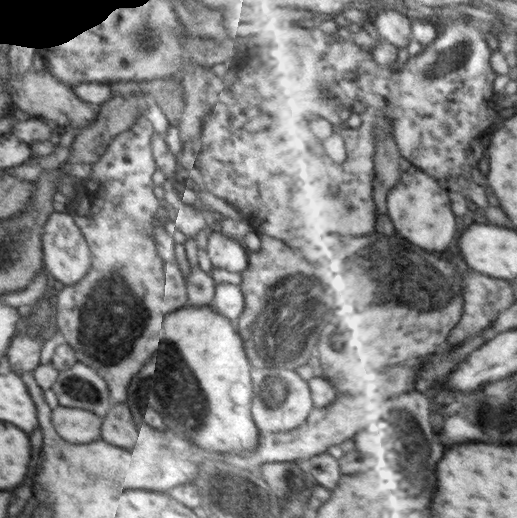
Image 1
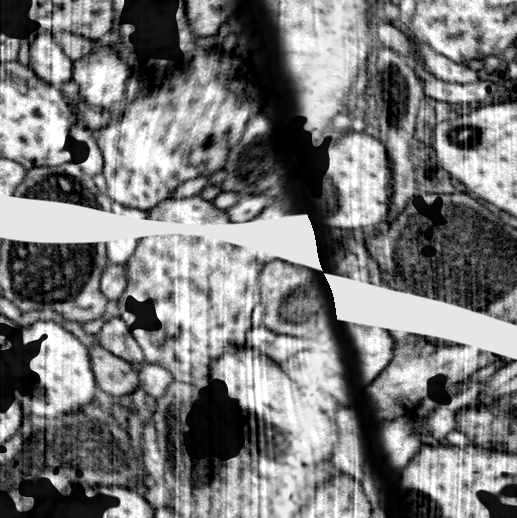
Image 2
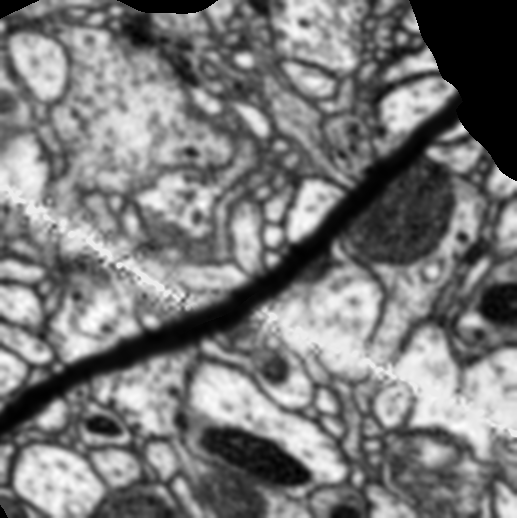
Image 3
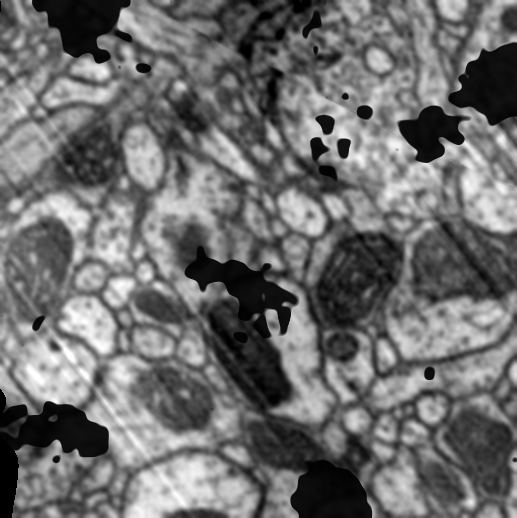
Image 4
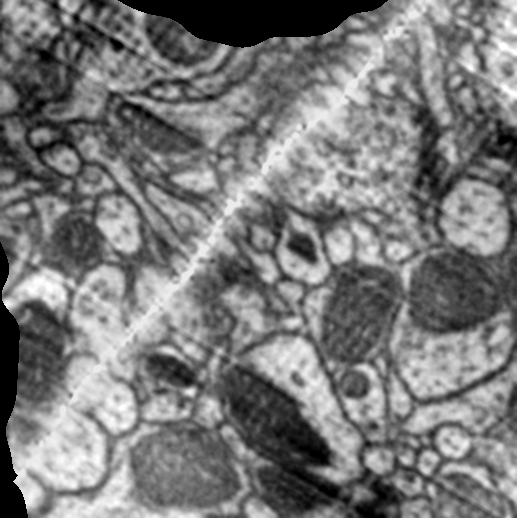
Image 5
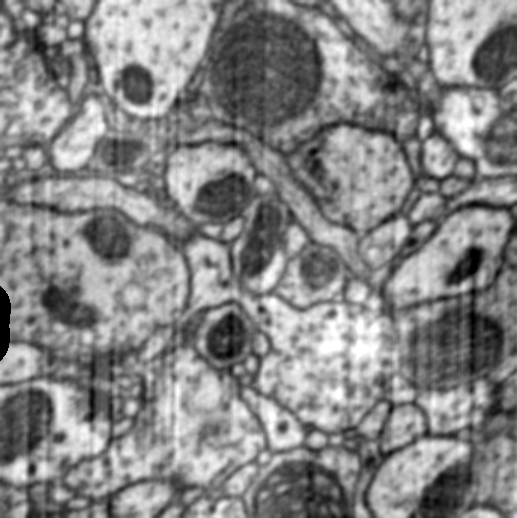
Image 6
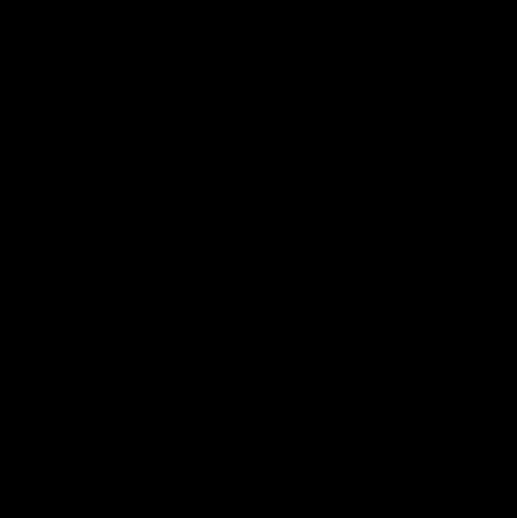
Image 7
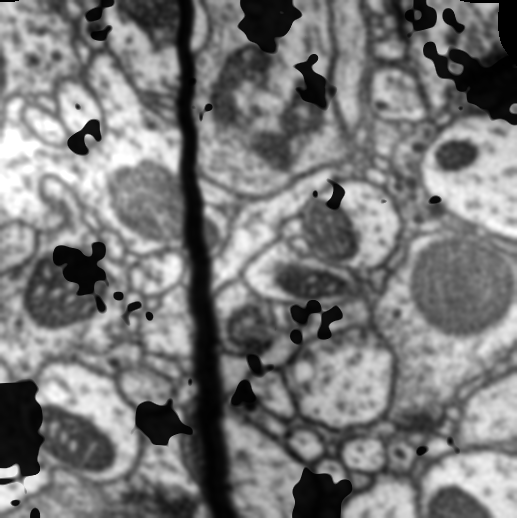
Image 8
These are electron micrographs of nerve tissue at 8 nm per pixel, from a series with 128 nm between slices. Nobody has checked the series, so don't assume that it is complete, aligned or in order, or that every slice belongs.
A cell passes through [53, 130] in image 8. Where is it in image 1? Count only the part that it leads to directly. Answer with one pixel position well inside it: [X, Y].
[5, 150]

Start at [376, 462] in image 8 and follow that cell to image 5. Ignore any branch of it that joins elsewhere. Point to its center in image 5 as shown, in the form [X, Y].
[454, 444]

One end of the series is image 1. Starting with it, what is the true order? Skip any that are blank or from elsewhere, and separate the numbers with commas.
1, 4, 5, 3, 2, 6, 8

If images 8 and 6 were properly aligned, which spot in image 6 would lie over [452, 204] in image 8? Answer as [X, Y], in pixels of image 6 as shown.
[186, 87]

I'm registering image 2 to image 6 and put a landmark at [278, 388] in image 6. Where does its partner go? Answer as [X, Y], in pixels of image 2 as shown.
[178, 239]

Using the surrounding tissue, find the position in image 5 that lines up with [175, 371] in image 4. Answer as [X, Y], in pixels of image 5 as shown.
[191, 433]

